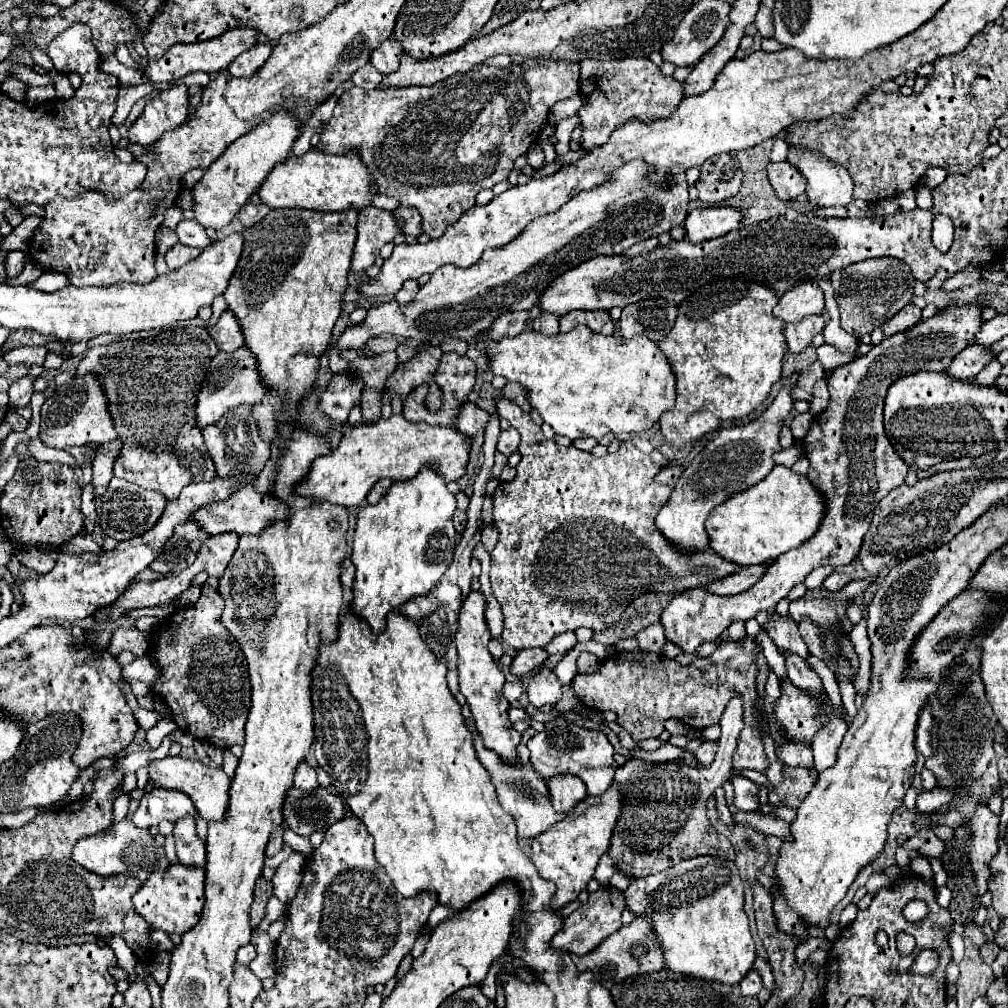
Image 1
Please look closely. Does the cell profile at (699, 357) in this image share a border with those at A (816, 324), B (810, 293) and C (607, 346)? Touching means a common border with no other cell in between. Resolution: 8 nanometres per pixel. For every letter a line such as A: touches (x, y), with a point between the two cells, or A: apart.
A: touches (784, 337)
B: touches (774, 315)
C: touches (674, 379)

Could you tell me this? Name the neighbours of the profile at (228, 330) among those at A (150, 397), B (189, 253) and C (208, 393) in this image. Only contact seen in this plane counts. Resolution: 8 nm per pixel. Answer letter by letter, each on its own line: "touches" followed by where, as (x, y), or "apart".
A: touches (214, 341)
B: apart
C: touches (231, 351)

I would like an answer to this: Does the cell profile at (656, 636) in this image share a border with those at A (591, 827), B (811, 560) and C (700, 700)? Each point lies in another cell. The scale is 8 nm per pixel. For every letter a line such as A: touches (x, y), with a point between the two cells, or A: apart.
A: apart
B: touches (663, 630)
C: touches (651, 652)

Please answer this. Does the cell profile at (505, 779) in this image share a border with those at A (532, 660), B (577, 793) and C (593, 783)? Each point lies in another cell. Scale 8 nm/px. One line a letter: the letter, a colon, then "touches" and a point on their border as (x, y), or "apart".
A: apart
B: touches (550, 796)
C: touches (529, 758)

